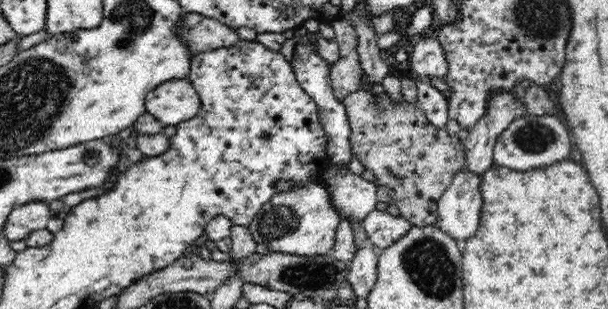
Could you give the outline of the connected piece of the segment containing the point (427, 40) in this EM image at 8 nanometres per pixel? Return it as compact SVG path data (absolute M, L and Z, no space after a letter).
M434 34L423 35L409 57L412 69L424 78L444 78L449 70L445 51Z

